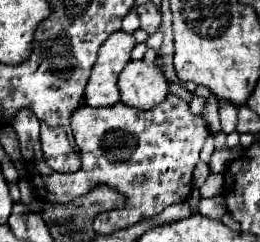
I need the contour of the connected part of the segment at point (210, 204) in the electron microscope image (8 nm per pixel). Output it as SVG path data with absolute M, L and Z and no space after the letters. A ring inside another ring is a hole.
M201 199L199 213L205 217L211 217L211 219L221 219L227 213L225 199Z

